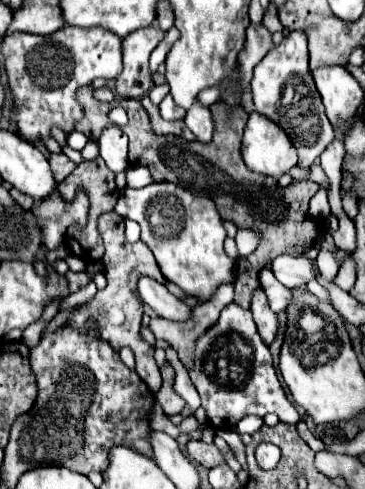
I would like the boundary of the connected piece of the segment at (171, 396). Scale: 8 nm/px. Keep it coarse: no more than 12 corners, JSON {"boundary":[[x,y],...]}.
{"boundary":[[169,362],[161,368],[163,386],[157,402],[167,416],[179,414],[185,400],[173,390],[175,370]]}

